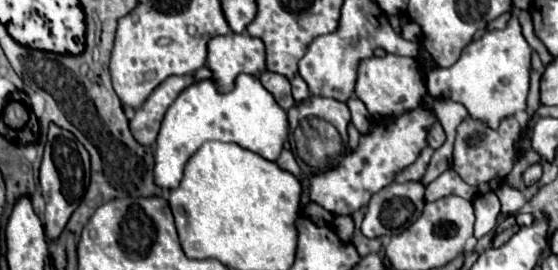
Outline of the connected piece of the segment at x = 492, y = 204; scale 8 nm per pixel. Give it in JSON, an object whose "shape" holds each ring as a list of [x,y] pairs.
{"shape":[[[487,192],[487,194],[479,194],[477,200],[473,202],[475,206],[475,238],[481,238],[483,234],[491,232],[497,224],[497,216],[501,212],[501,204],[495,192]]]}

